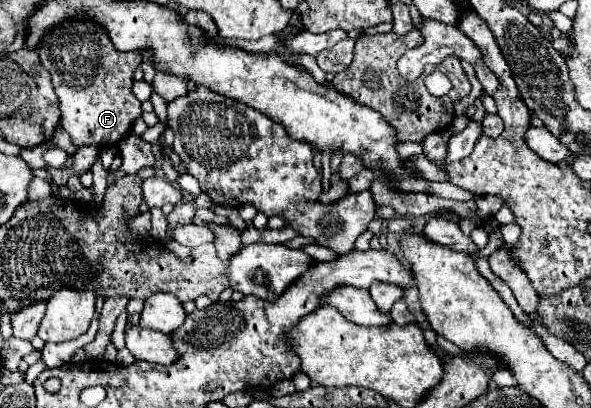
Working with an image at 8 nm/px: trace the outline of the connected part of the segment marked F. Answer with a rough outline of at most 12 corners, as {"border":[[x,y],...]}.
{"border":[[92,18],[38,46],[76,146],[114,146],[142,116],[140,52]]}

